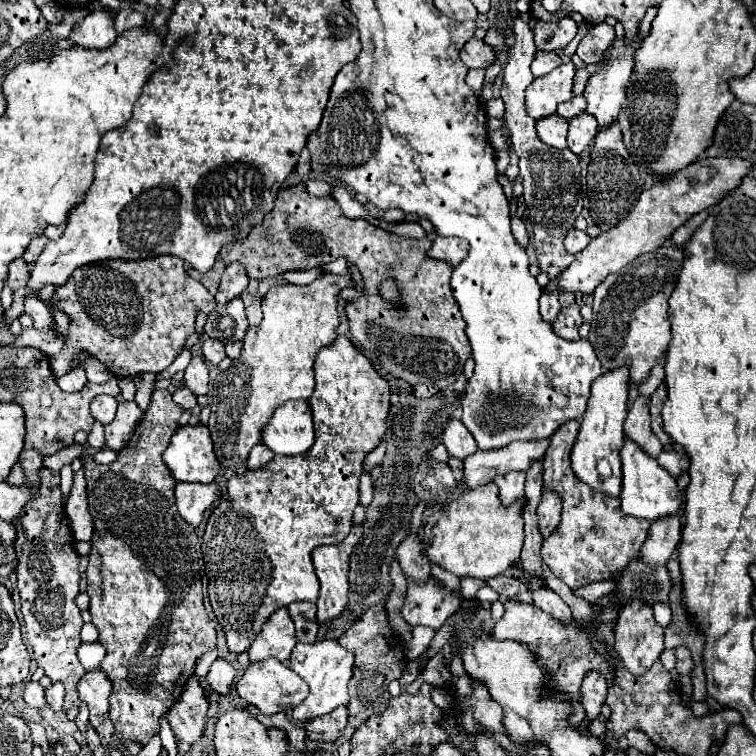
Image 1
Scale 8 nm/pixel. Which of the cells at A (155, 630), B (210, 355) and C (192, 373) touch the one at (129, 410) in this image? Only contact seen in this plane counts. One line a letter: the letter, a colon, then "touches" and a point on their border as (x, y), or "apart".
A: touches (131, 432)
B: apart
C: apart

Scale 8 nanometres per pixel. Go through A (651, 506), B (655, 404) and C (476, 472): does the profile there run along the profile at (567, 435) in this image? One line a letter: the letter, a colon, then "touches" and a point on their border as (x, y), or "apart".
A: touches (629, 514)
B: apart
C: touches (546, 449)

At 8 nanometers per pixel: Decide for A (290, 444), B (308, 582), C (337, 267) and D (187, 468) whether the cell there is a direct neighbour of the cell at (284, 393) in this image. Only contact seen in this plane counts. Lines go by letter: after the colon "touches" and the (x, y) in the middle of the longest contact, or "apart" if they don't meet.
A: touches (276, 409)
B: touches (314, 363)
C: touches (336, 274)
D: touches (213, 446)

